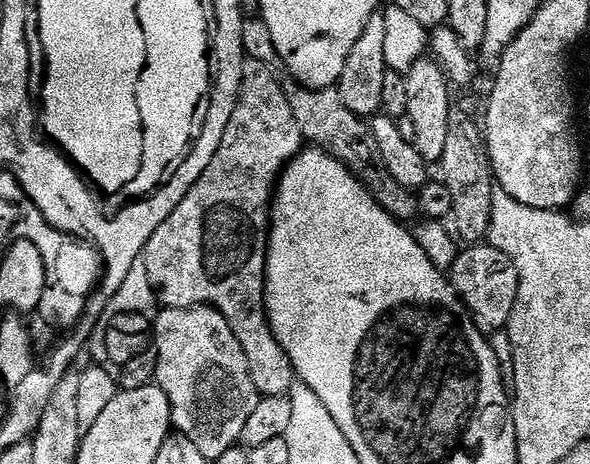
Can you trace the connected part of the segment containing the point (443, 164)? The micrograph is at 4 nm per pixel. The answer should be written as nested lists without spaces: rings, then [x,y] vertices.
[[[452,107],[449,111],[446,149],[439,161],[440,181],[447,186],[452,198],[451,217],[456,235],[467,244],[482,241],[489,233],[491,202],[495,191],[492,164],[480,125],[463,110]]]

